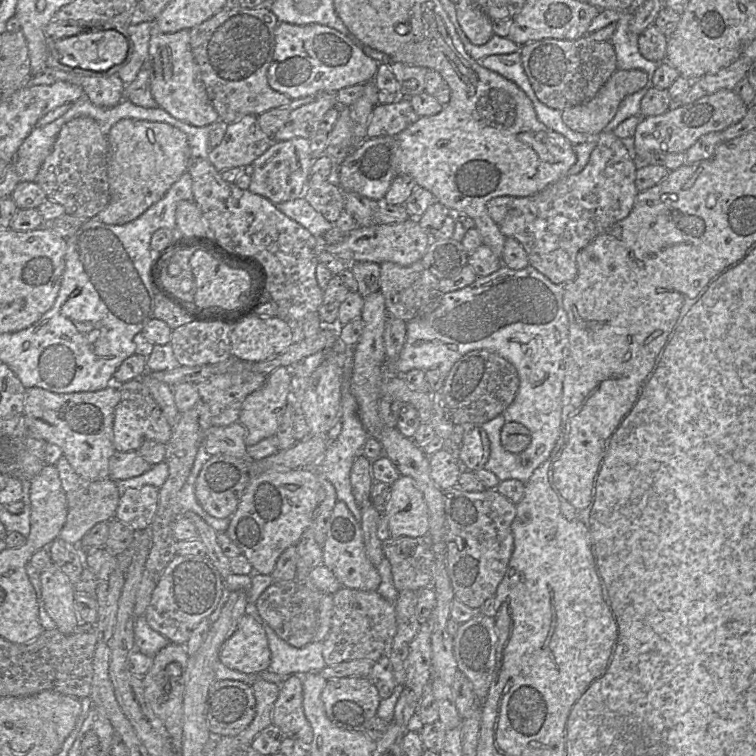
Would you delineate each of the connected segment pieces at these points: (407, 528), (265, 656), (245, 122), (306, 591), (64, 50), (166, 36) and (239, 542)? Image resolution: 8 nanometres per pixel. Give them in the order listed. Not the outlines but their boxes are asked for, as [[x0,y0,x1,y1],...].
[[381,476,429,538],[219,614,271,674],[208,115,273,172],[257,582,320,648],[54,30,129,72],[146,23,219,127],[226,469,324,575]]

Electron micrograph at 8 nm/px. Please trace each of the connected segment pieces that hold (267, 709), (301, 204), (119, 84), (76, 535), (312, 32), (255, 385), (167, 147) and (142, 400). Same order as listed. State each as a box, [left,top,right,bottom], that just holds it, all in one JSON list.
[[238,679,280,747],[275,196,335,237],[82,74,124,108],[55,456,120,545],[267,22,379,99],[196,371,267,426],[96,119,192,225],[113,379,173,451]]

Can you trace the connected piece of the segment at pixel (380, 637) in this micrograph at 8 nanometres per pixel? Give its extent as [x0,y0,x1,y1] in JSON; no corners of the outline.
[323,587,397,666]

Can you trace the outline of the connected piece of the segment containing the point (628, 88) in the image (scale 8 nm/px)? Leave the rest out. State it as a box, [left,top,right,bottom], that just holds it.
[561,69,646,135]

